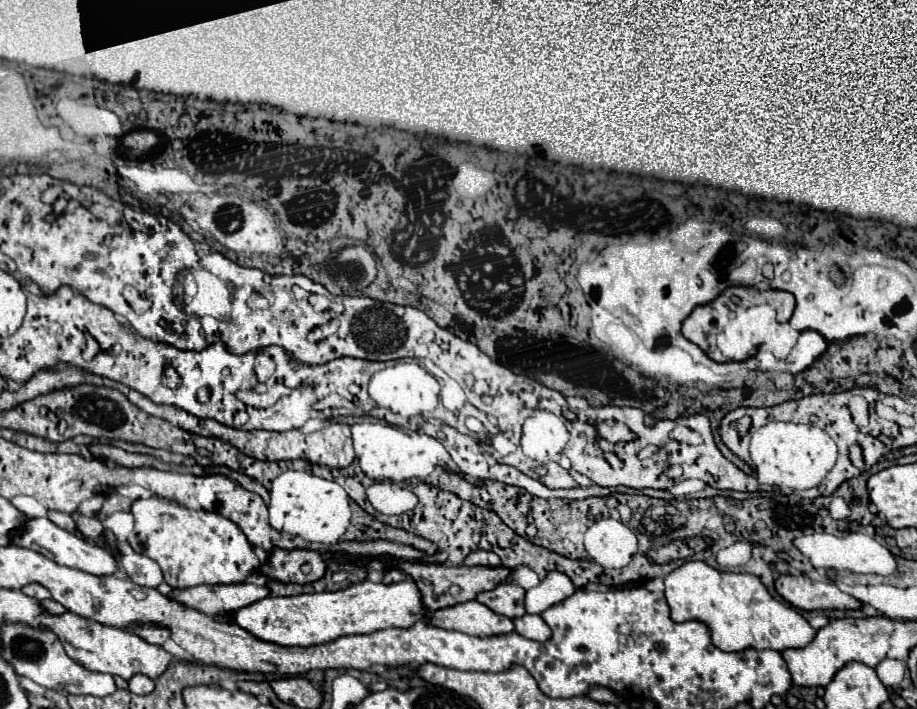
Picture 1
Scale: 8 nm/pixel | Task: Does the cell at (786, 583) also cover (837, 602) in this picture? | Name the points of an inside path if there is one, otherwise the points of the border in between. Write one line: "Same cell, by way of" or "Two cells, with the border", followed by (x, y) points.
Same cell, by way of (821, 589), (831, 593)

